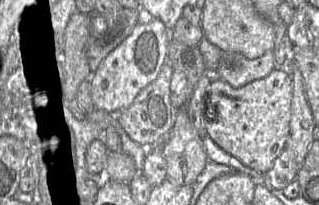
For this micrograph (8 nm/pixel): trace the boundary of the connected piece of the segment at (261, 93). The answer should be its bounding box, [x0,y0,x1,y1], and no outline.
[206,68,292,174]

